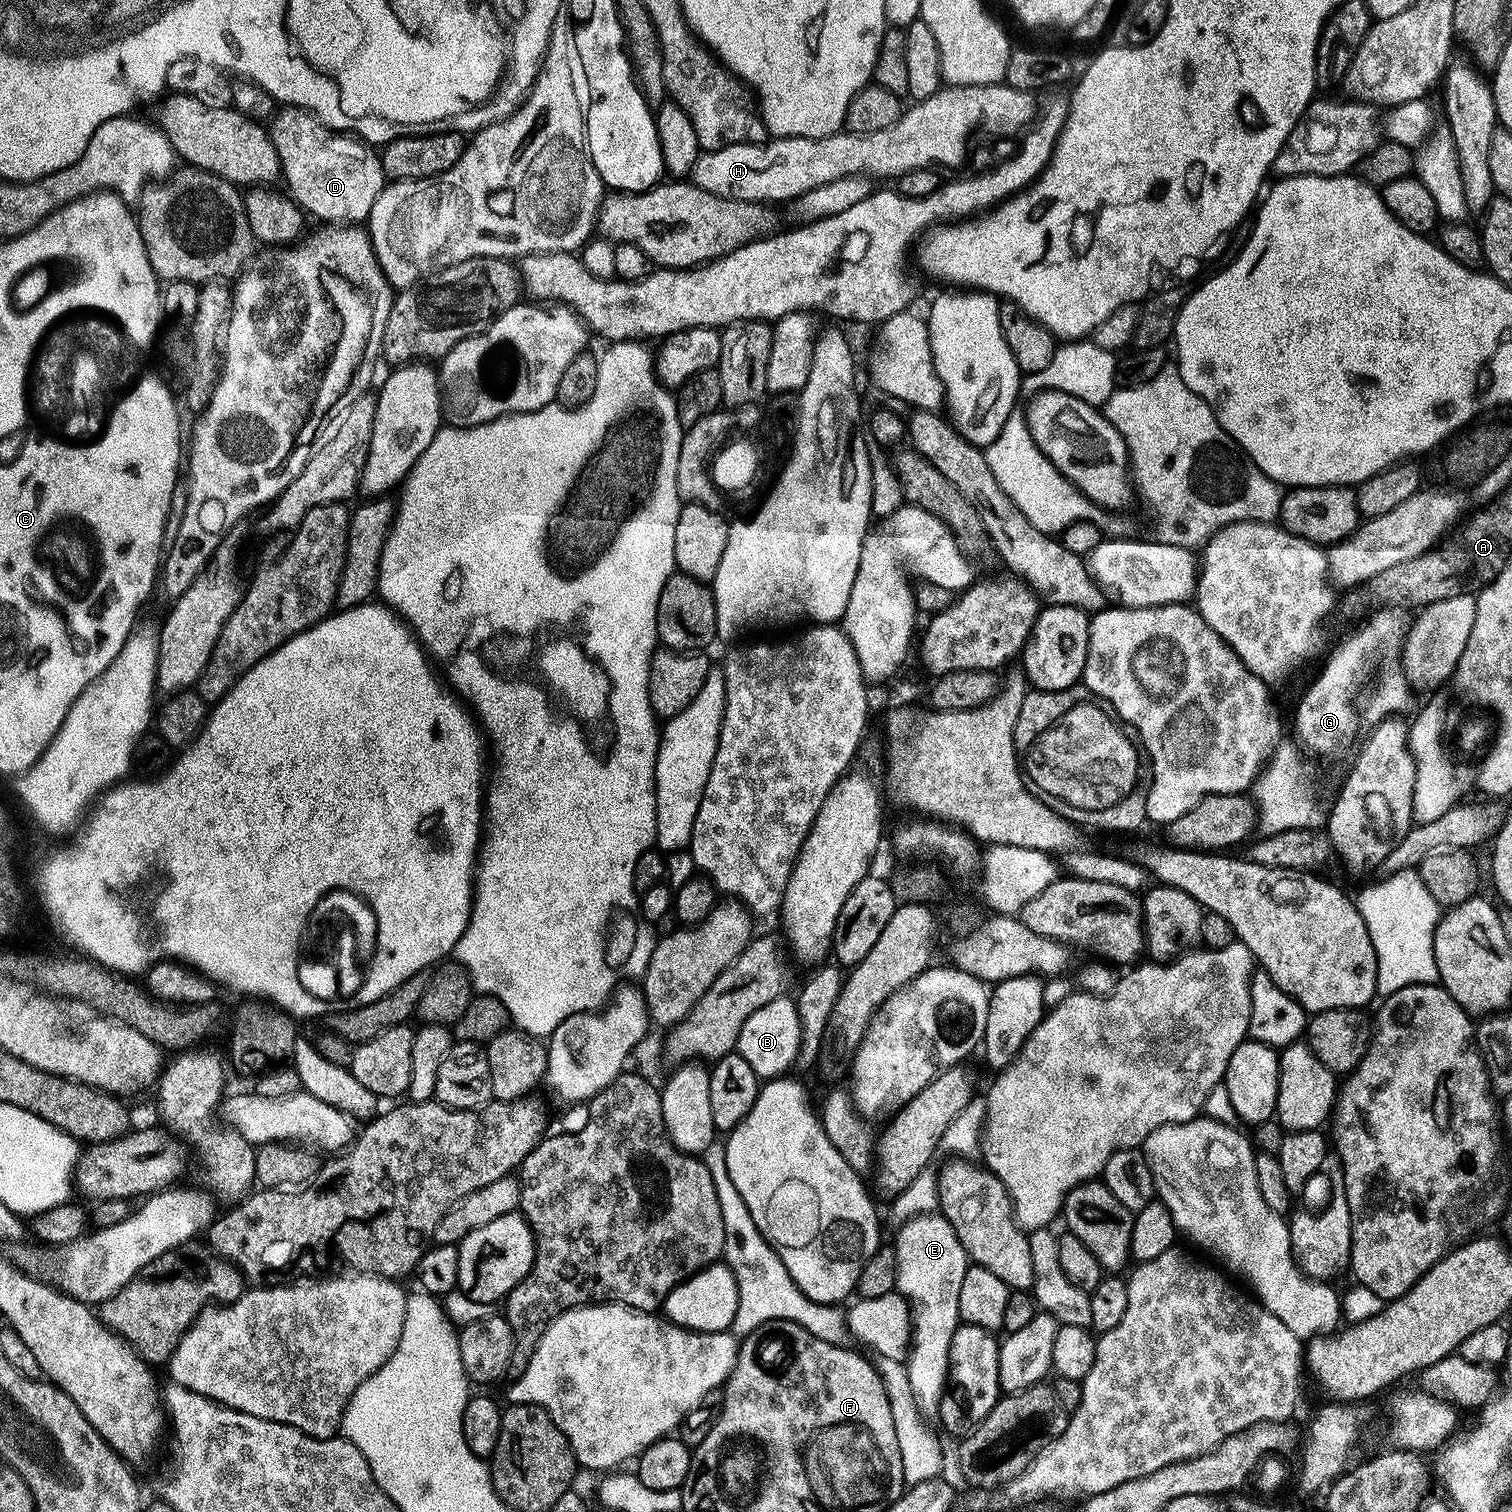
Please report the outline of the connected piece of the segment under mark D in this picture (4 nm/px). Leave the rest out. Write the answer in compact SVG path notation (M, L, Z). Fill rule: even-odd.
M284 106L279 111L270 123L270 135L278 150L283 183L288 183L287 195L309 217L317 216L328 226L356 226L367 221L386 183L377 149L347 131L328 127L304 108Z

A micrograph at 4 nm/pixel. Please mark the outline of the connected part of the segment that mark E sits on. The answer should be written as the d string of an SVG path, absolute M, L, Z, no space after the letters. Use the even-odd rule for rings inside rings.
M943 1214L912 1217L895 1234L896 1291L908 1301L912 1314L912 1347L906 1361L908 1388L922 1411L935 1413L945 1399L944 1387L947 1389L950 1384L950 1338L961 1323L958 1293L970 1261Z

